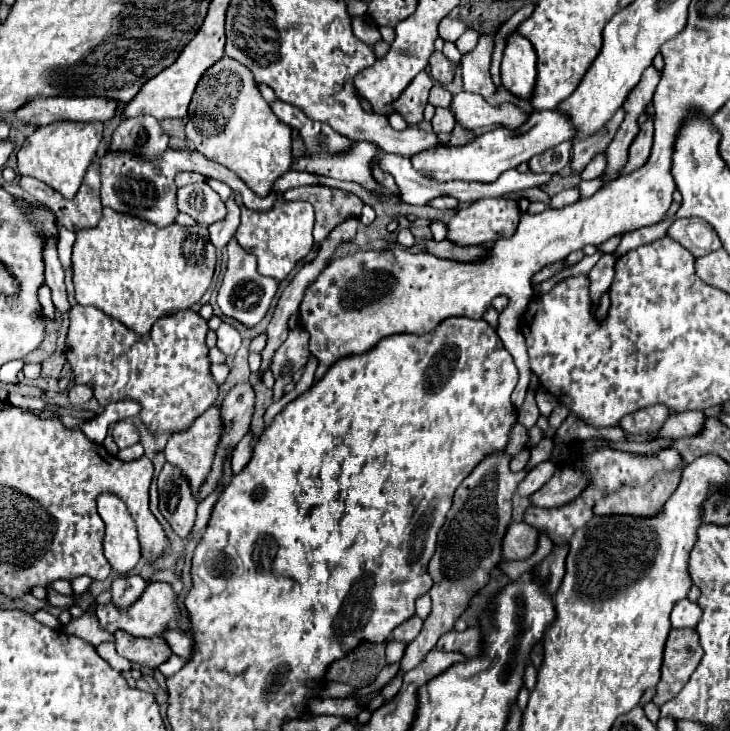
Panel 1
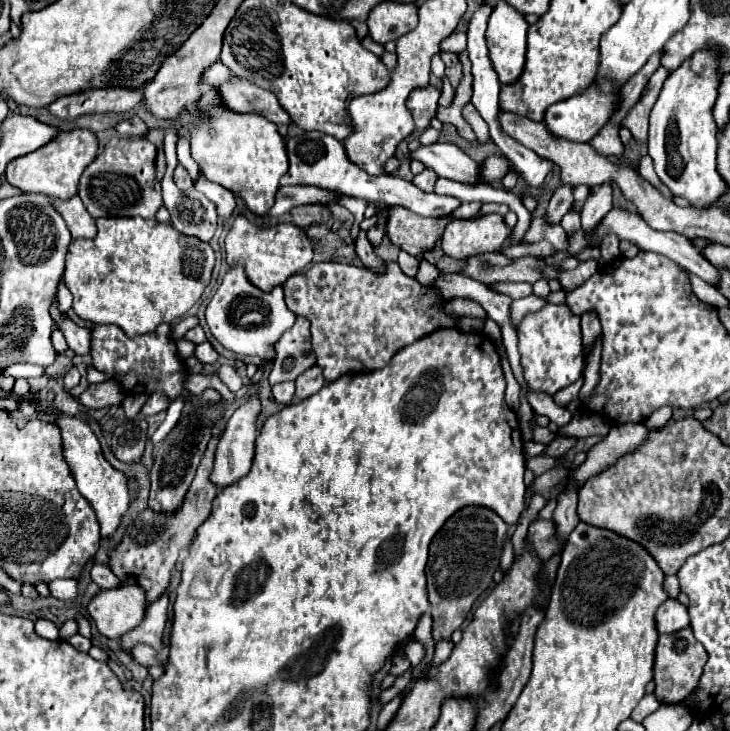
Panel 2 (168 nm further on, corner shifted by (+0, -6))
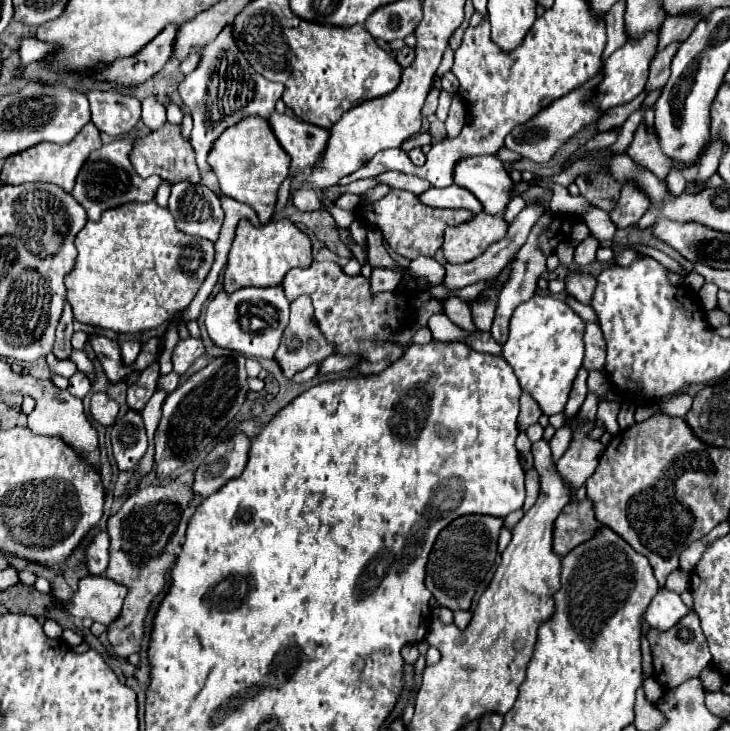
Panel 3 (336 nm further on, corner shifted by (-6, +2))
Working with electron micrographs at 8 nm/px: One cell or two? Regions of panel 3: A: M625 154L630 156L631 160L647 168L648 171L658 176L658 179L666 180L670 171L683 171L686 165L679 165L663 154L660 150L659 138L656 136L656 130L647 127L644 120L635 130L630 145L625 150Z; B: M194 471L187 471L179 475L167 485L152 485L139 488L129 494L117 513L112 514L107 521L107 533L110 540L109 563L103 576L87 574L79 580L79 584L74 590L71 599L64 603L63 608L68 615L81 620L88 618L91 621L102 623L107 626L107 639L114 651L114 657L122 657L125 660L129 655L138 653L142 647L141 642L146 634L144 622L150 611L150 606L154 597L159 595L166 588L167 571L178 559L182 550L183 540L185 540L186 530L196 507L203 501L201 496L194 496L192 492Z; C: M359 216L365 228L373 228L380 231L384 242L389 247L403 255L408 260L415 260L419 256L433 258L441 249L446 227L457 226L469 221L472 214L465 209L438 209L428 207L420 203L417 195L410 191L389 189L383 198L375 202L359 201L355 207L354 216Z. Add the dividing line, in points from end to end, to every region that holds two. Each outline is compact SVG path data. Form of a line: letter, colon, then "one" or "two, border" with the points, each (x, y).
A: one
B: two, border (103, 576), (122, 584), (126, 589), (120, 611), (107, 626)
C: one

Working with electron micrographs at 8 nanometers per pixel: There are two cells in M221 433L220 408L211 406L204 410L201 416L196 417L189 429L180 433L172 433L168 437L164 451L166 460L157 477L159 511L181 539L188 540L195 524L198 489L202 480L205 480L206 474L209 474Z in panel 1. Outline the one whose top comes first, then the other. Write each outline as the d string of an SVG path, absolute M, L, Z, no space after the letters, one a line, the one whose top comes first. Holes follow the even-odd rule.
M211 406L209 409L204 410L201 416L196 417L189 429L180 433L172 433L168 437L164 451L166 460L181 469L182 473L188 477L189 486L192 486L192 492L195 496L198 496L198 489L202 484L202 480L205 480L206 474L209 474L221 433L220 408Z
M165 460L157 477L159 511L173 527L173 531L188 540L195 524L198 501L181 469Z

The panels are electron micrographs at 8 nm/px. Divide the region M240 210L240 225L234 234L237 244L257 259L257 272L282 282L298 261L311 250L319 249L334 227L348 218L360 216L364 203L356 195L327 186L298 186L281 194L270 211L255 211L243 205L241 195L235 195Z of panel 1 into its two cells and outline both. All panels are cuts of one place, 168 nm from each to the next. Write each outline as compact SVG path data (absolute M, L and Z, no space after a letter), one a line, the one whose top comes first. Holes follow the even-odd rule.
M298 186L281 194L287 202L304 201L313 206L314 210L314 248L319 249L334 227L348 218L360 216L364 203L356 195L332 189L327 186Z
M235 195L240 210L240 225L234 234L237 244L257 259L257 272L282 282L291 273L298 261L307 257L314 248L314 210L304 201L287 202L278 198L270 211L255 211L243 205L241 195Z

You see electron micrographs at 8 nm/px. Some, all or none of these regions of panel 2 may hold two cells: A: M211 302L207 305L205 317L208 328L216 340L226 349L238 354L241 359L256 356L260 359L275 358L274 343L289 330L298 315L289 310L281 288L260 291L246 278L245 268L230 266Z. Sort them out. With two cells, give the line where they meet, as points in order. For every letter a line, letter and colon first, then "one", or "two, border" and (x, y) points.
A: one

